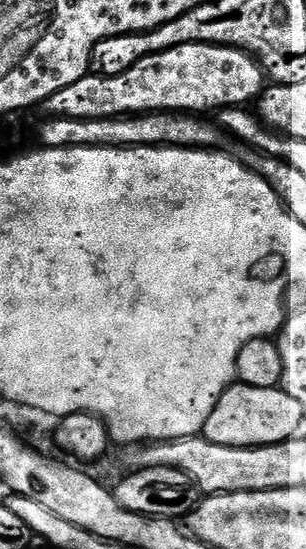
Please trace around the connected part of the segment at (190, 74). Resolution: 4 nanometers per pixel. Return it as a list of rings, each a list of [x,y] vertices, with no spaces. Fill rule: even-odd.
[[[185,43],[145,55],[121,75],[102,77],[88,73],[77,83],[57,91],[46,103],[51,117],[109,119],[136,113],[197,113],[211,115],[221,109],[247,107],[265,88],[265,74],[258,61],[232,45]]]

